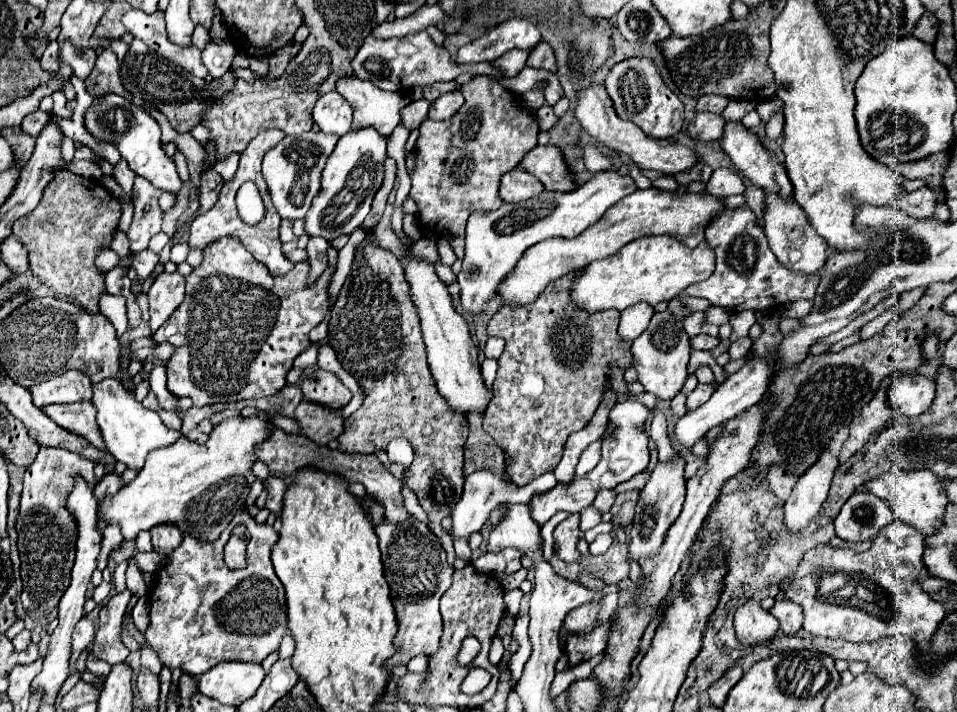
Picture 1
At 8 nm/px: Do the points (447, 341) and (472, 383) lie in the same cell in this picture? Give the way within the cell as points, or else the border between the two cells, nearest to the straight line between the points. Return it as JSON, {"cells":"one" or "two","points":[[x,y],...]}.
{"cells":"one","points":[[455,365]]}

